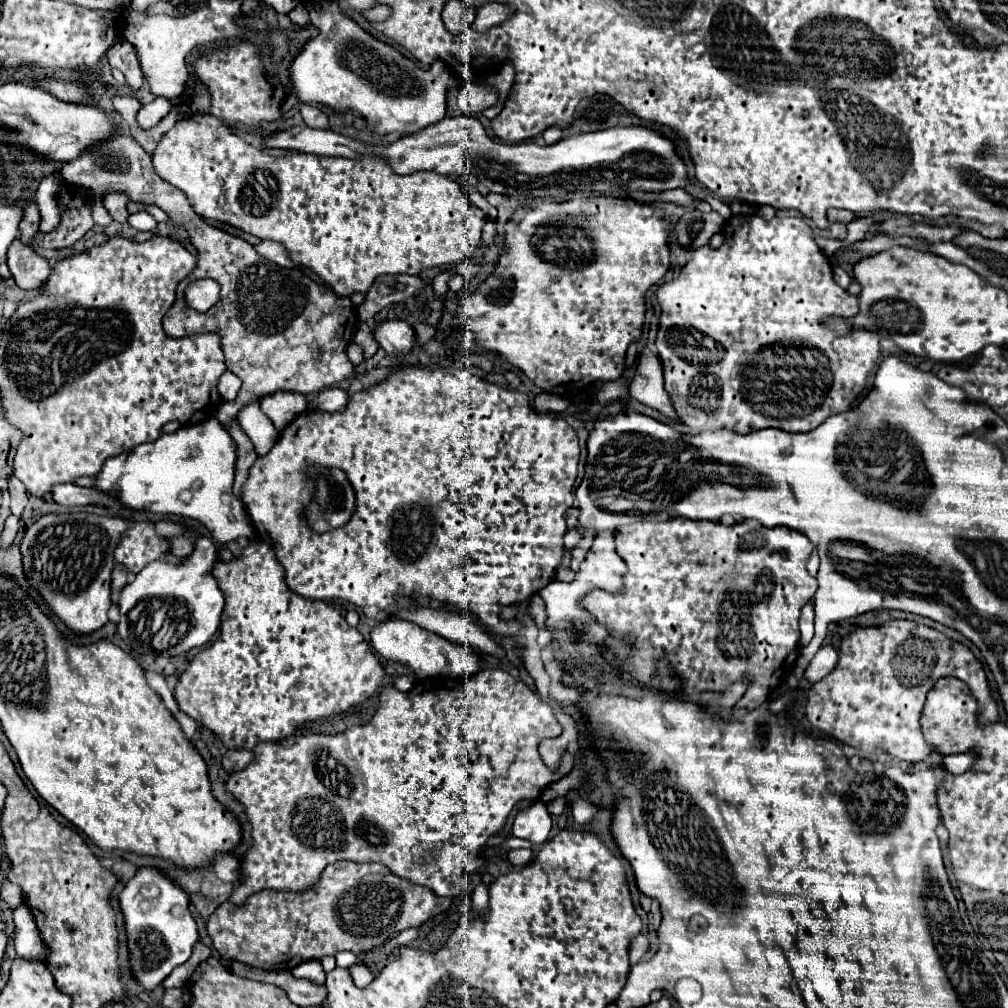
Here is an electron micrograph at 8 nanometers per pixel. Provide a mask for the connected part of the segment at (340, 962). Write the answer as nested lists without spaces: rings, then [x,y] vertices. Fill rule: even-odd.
[[[340,951],[340,953],[336,955],[336,965],[338,965],[338,967],[348,969],[350,965],[356,965],[356,963],[358,963],[358,957],[360,957],[360,955],[356,955],[356,953],[350,953],[350,951]]]

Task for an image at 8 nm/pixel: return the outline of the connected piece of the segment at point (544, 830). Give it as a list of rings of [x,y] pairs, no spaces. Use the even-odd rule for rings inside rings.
[[[542,801],[532,803],[528,809],[520,811],[514,819],[511,833],[514,837],[528,839],[530,843],[544,843],[552,829],[550,813]]]

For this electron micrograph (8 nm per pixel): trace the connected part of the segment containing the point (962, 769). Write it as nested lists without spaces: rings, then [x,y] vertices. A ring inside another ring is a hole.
[[[956,753],[956,755],[946,755],[946,757],[942,759],[944,767],[948,767],[948,771],[950,771],[952,775],[962,775],[962,773],[966,773],[966,771],[972,767],[974,761],[976,761],[976,755],[974,755],[974,753]]]

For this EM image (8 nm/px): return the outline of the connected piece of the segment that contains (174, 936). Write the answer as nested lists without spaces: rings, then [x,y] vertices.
[[[144,867],[122,889],[118,903],[124,915],[130,971],[140,987],[152,991],[172,973],[172,969],[188,961],[192,947],[198,943],[198,929],[188,909],[188,895],[164,873],[154,867]]]

